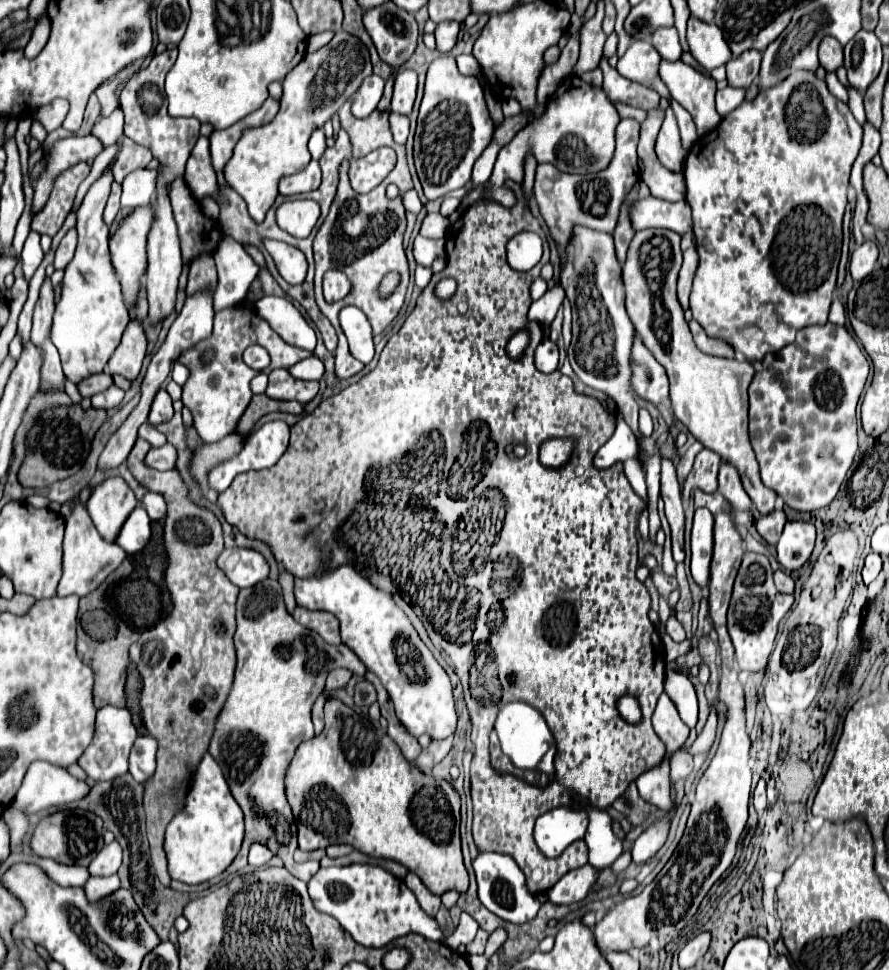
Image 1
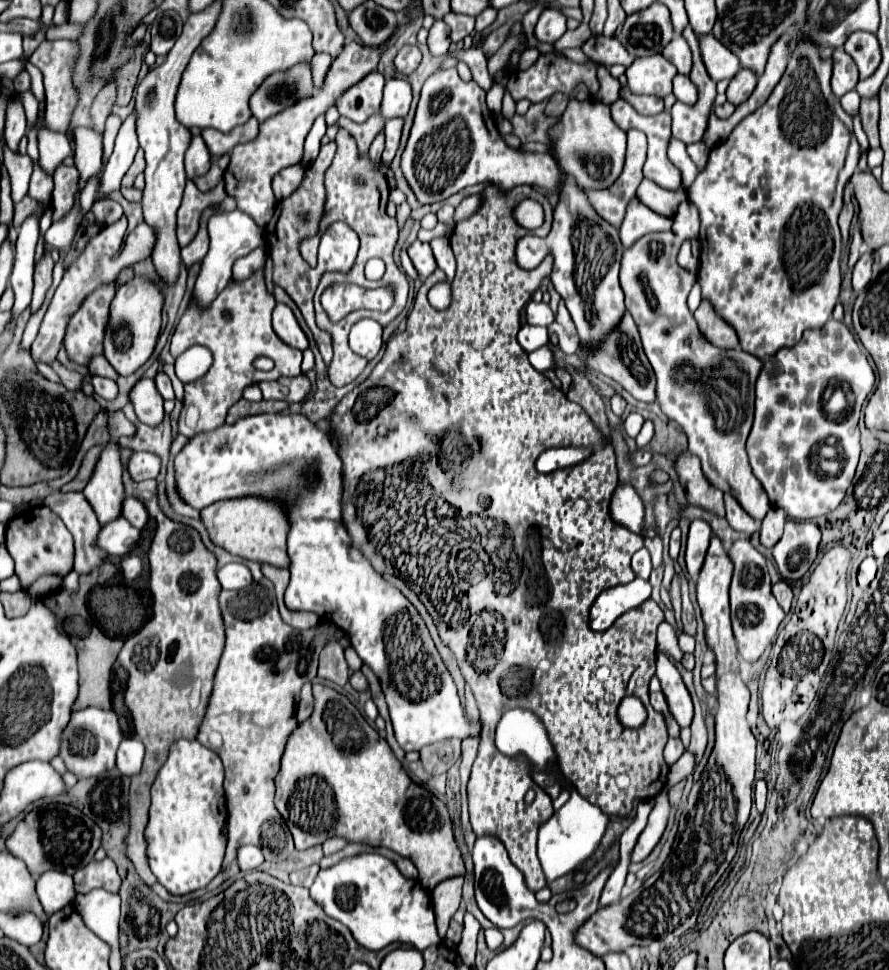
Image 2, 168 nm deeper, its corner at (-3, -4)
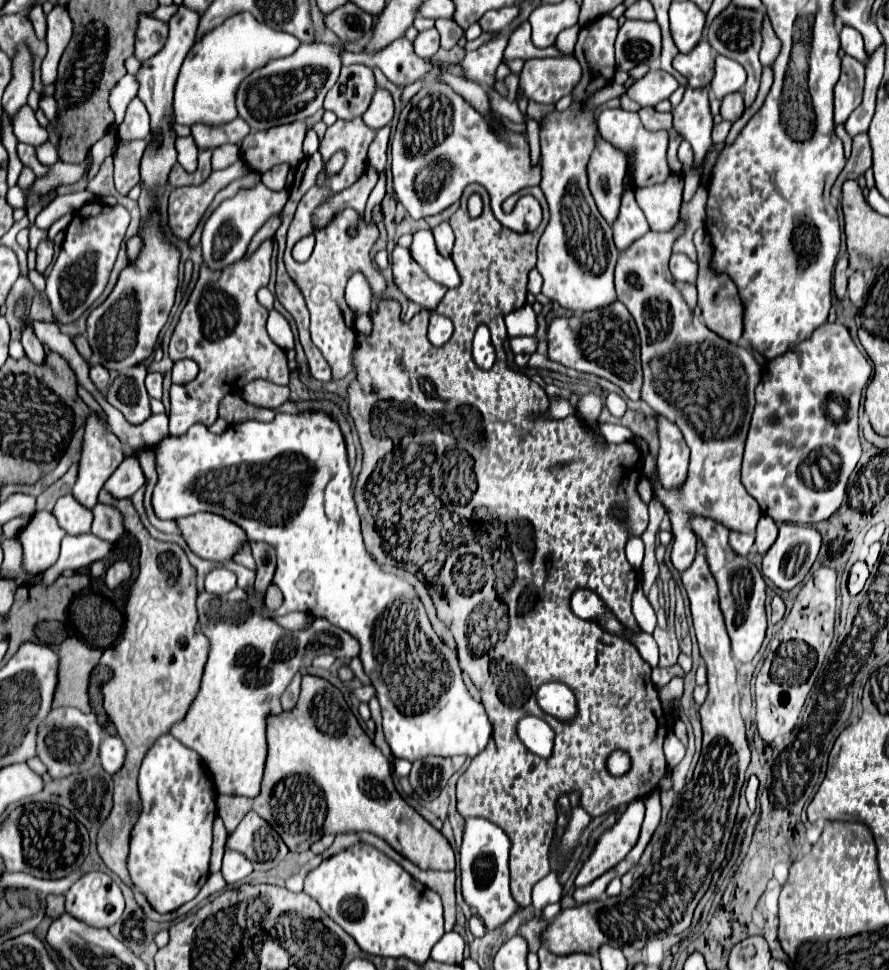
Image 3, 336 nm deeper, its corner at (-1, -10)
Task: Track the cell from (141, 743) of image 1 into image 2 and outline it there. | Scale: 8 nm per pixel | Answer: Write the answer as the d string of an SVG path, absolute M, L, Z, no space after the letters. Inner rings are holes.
M126 738L122 740L120 748L118 748L118 758L116 758L116 766L124 776L134 776L142 770L142 762L144 762L144 752L146 748L142 746L140 740L136 738Z

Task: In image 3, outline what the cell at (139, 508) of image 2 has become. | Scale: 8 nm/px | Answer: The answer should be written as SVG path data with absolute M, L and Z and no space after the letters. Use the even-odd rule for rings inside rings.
M98 504L96 508L92 508L94 520L92 520L92 534L108 540L108 542L116 542L122 534L124 534L124 526L122 526L122 514L114 508L114 506L106 506L106 504Z

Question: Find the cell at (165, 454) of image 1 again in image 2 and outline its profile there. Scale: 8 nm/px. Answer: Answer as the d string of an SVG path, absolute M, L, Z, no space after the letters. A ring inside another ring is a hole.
M134 452L128 462L128 470L136 482L156 478L160 474L160 456L152 452Z

